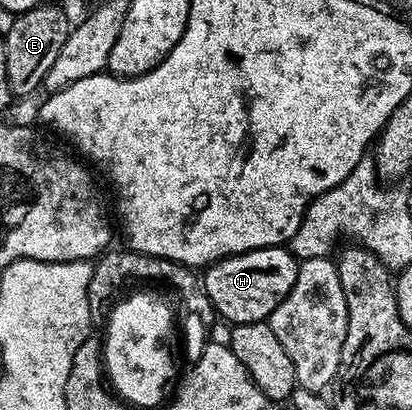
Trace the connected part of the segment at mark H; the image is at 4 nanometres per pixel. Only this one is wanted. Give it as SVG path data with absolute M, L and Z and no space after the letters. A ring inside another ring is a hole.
M286 246L253 249L218 259L202 272L201 286L220 320L228 319L231 325L261 323L270 320L273 309L277 309L289 289L293 289L299 264L300 260Z

